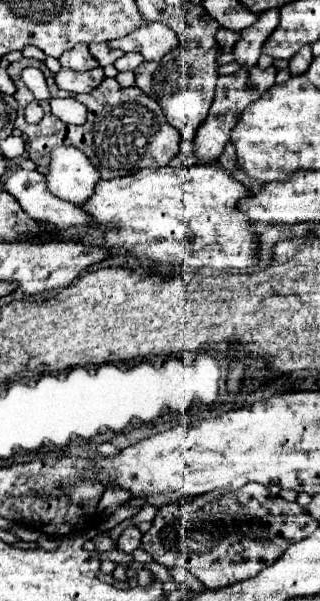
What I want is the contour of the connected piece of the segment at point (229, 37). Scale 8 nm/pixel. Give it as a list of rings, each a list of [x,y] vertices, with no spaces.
[[[221,28],[219,32],[217,32],[217,44],[221,44],[221,46],[225,46],[223,50],[231,50],[233,46],[235,46],[235,42],[237,42],[237,38],[239,38],[239,34],[237,32],[231,32],[231,30],[225,30],[225,28]]]

